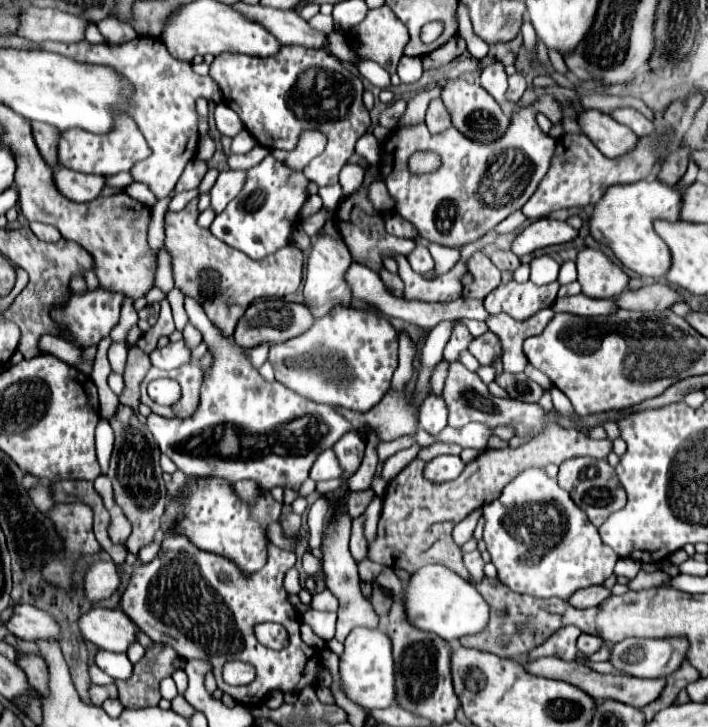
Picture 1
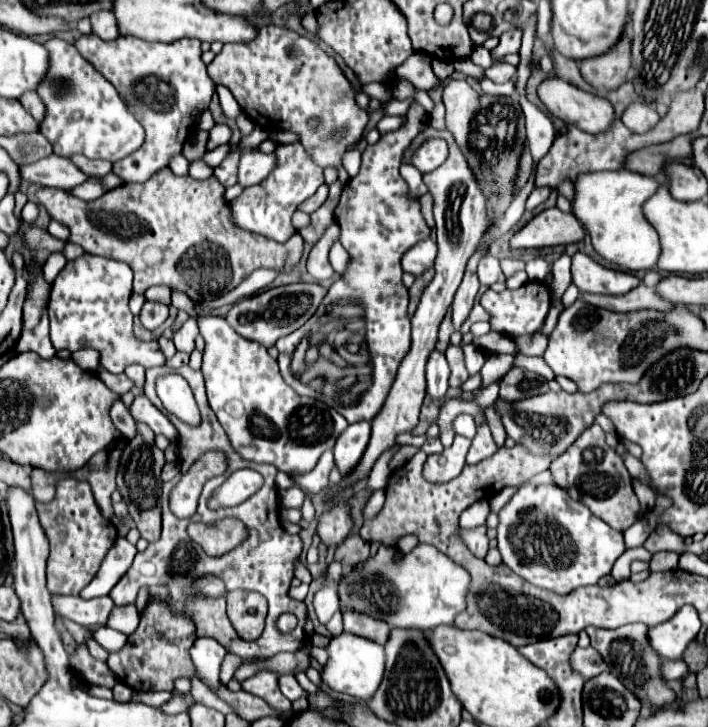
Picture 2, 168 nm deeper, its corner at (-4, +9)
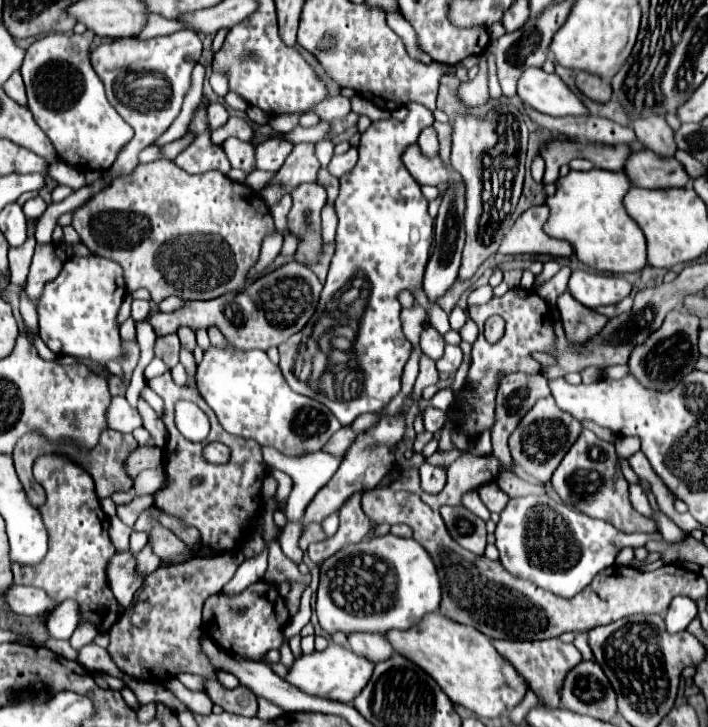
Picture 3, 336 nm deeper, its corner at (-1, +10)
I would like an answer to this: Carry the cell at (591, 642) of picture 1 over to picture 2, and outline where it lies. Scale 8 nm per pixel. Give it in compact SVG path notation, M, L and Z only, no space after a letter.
M630 623L630 625L622 625L618 629L598 629L598 627L586 627L586 633L592 641L592 647L604 657L604 661L610 667L610 673L614 673L616 677L620 677L620 681L626 683L626 687L638 695L638 699L642 701L644 707L648 705L670 705L674 703L676 695L666 687L666 683L660 677L660 657L656 653L652 653L648 639L646 639L646 625L640 623Z

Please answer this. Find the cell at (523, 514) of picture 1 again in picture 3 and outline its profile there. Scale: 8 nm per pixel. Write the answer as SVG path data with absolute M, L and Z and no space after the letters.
M523 496L509 500L507 508L501 512L501 520L497 522L495 538L499 560L513 576L531 580L539 588L563 598L571 598L581 592L597 572L613 566L621 548L643 547L649 538L651 540L651 534L625 534L605 520L589 518L559 500L551 500L549 496Z

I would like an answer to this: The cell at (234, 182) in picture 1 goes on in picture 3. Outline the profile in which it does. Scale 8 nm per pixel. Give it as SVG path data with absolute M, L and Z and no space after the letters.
M275 136L275 138L269 138L261 144L255 144L257 168L277 172L291 150L293 150L293 144L281 136Z

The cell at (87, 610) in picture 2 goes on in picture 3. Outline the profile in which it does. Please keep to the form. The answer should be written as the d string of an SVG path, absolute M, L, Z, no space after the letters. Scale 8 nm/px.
M11 584L5 592L5 602L9 608L21 616L37 616L53 606L53 600L39 588Z

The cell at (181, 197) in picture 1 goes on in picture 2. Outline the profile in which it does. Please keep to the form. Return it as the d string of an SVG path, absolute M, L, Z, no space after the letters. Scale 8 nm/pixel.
M192 161L190 163L190 175L194 177L194 179L198 179L198 181L202 181L202 179L208 179L210 175L212 175L212 167L208 167L208 165L204 165L204 161Z

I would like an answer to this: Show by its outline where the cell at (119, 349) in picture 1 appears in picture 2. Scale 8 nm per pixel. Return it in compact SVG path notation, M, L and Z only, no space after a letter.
M128 365L128 369L124 373L136 383L138 389L144 387L144 367L142 365Z

